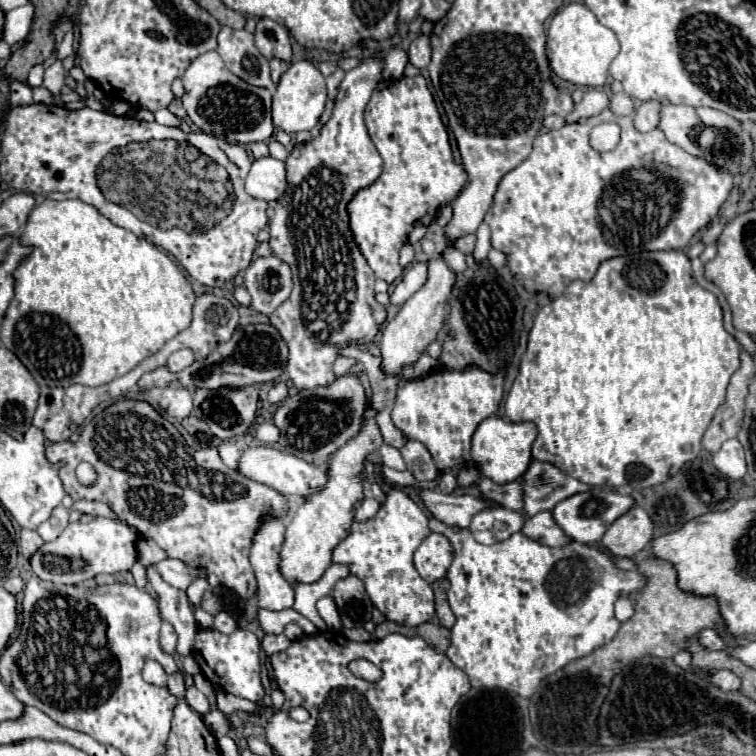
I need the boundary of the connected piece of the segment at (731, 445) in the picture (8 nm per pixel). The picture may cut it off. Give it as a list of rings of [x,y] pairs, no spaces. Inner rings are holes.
[[[737,438],[727,440],[717,454],[713,454],[713,464],[723,472],[727,478],[739,480],[747,474],[747,464],[745,464],[745,452],[743,446],[739,444]]]

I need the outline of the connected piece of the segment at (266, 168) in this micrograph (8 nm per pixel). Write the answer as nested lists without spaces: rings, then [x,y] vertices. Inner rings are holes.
[[[271,156],[253,162],[245,182],[245,192],[249,196],[265,202],[277,202],[283,196],[285,188],[287,188],[285,162],[275,160]]]

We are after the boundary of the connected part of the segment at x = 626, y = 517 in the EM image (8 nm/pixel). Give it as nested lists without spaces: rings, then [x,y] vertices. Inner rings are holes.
[[[641,506],[619,516],[603,534],[603,546],[613,556],[635,556],[653,536],[653,524]]]

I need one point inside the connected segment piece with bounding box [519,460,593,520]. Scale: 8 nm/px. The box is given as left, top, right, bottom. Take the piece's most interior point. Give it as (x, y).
(544, 485)

